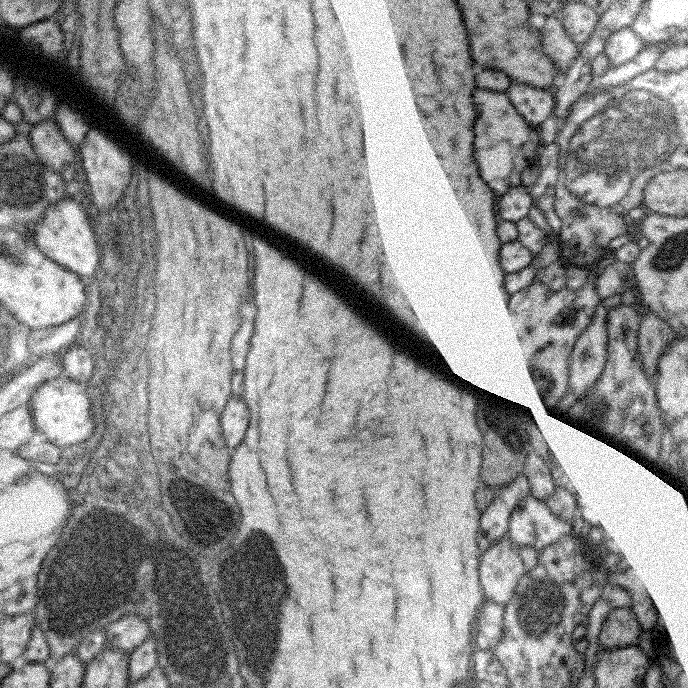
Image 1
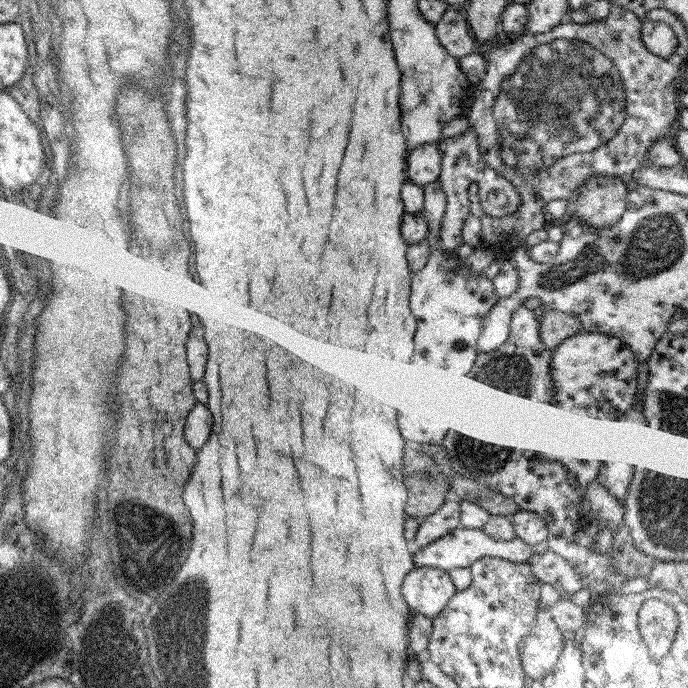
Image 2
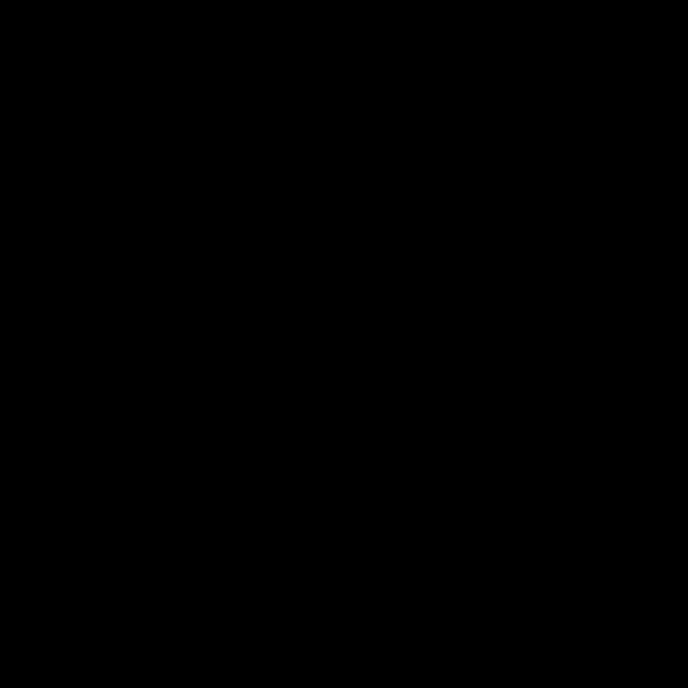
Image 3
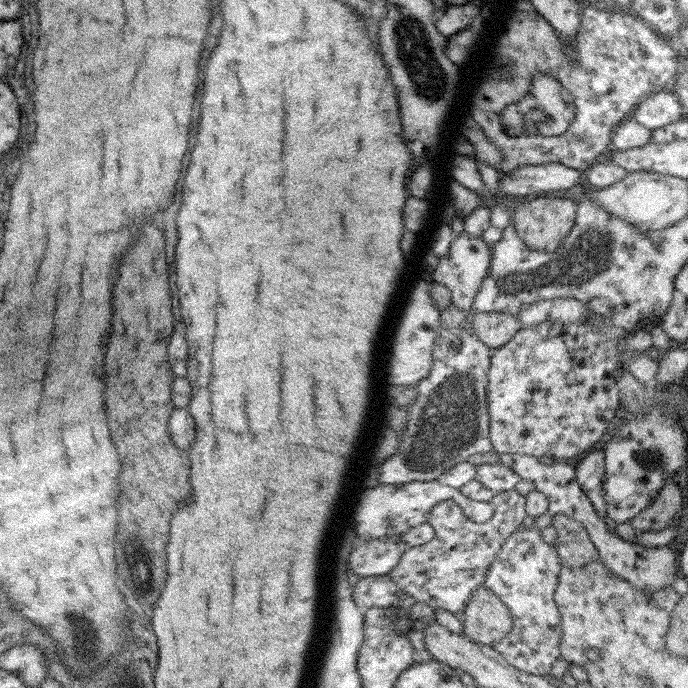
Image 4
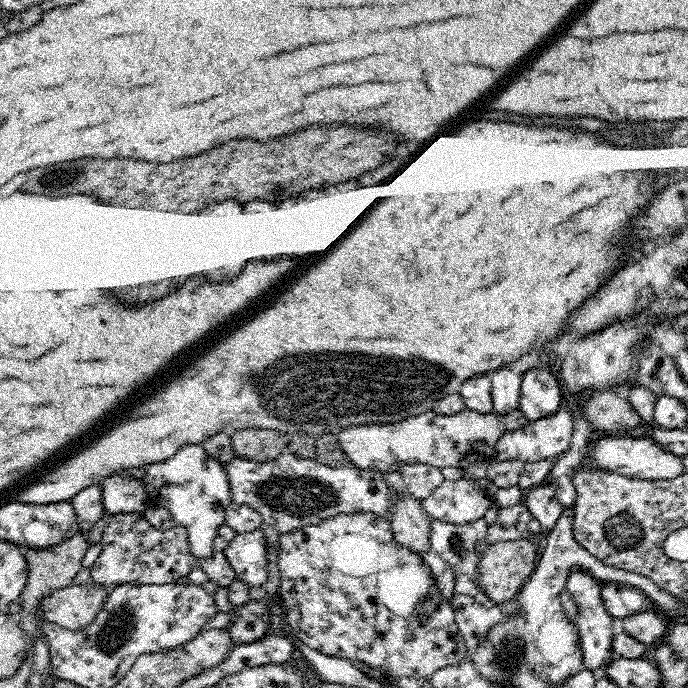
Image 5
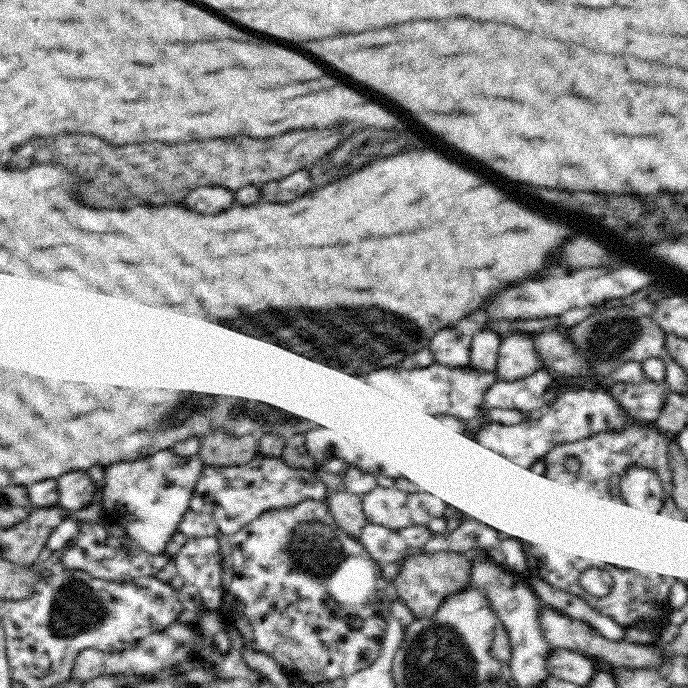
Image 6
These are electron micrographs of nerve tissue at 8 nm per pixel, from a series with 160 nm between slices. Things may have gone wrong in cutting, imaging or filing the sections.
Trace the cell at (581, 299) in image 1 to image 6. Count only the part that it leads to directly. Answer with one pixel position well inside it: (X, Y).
(423, 394)

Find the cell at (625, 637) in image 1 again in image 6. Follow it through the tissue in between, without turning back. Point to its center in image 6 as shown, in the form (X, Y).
(5, 581)

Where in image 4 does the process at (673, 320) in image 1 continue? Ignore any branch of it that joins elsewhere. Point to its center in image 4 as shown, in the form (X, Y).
(603, 258)

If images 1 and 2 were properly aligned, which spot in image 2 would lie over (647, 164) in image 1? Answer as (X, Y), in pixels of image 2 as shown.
(574, 141)

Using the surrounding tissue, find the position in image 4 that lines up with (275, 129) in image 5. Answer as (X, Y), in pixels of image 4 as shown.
(114, 382)

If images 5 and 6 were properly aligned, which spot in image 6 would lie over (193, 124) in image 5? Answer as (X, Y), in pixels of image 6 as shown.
(197, 102)

